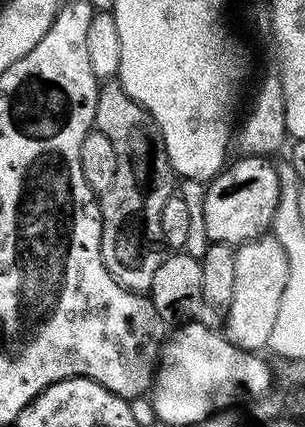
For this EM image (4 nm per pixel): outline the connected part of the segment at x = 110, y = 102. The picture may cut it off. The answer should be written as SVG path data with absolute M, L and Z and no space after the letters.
M108 81L101 86L94 127L95 130L106 133L107 139L114 145L114 153L118 153L118 173L110 195L120 203L105 202L102 207L102 261L106 269L110 269L110 273L126 289L141 293L151 292L154 272L158 265L162 265L166 254L166 244L162 237L162 205L166 205L166 197L174 193L174 172L170 157L166 153L164 138L151 113L142 105L138 105L138 101L134 101L130 93L126 93L119 81Z

